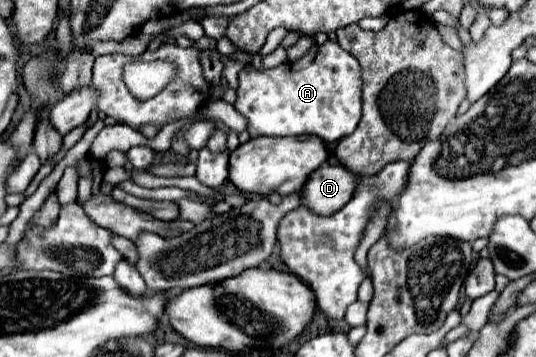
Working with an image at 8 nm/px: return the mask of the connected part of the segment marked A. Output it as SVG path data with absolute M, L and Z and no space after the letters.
M325 41L323 45L313 45L301 59L297 61L287 61L279 67L273 67L273 69L265 69L265 71L257 71L253 69L251 65L245 67L241 73L239 73L239 87L237 87L237 101L235 101L235 109L247 119L247 131L251 135L251 139L255 137L261 137L261 135L269 135L269 137L289 137L289 135L317 135L321 139L325 139L327 143L335 143L347 135L351 135L355 129L357 129L357 123L361 119L361 87L363 87L363 79L361 79L361 67L359 67L359 61L349 55L347 51L343 51L339 47L337 41Z

